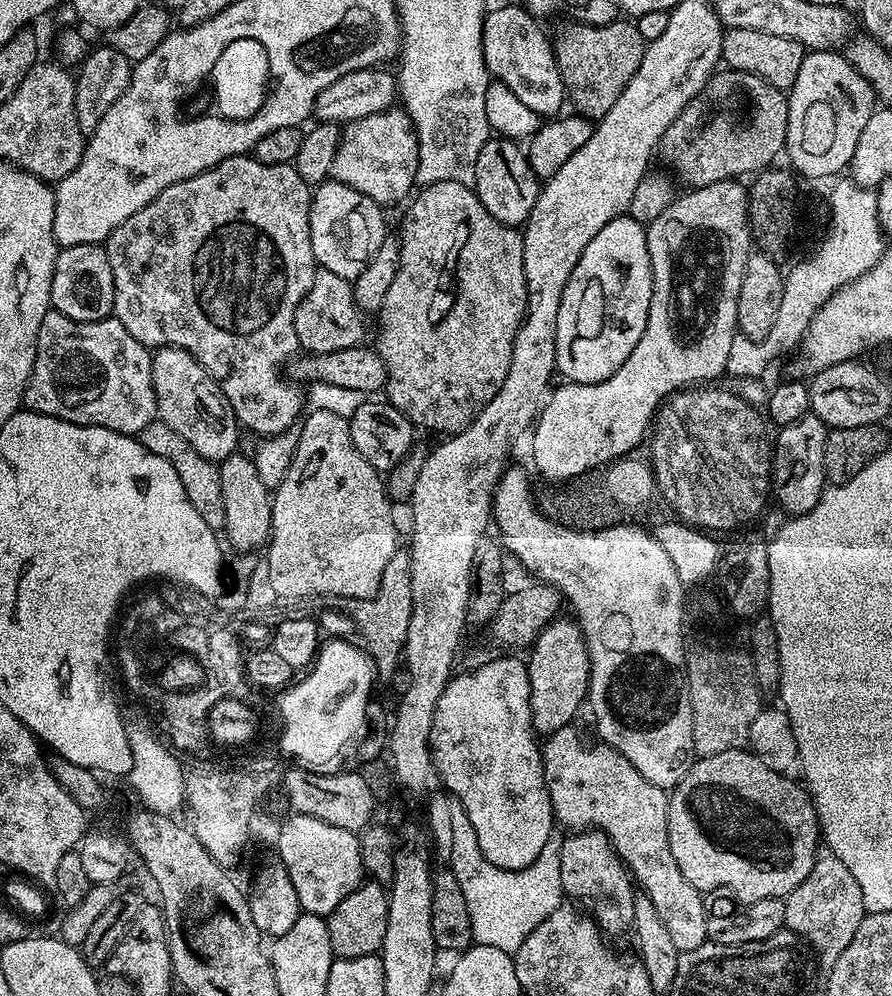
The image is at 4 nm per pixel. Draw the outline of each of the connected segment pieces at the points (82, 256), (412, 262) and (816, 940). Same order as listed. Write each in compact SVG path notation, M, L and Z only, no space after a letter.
M98 244L60 248L54 262L51 307L66 314L66 318L90 322L109 319L113 315L113 306L114 274L110 270L107 251Z
M443 180L442 182L425 184L411 197L408 206L408 213L404 216L404 225L401 226L400 232L398 231L400 262L394 274L394 283L390 285L390 291L386 293L386 302L382 302L378 313L380 333L376 336L374 347L386 366L386 374L388 375L387 403L395 406L417 429L429 428L432 432L455 434L472 425L472 420L484 409L486 402L490 402L490 398L494 398L494 394L498 394L502 382L506 382L506 370L510 370L514 338L518 334L520 324L524 321L524 311L528 301L526 266L524 265L524 237L513 225L498 222L498 218L494 218L490 214L490 210L486 210L486 206L482 206L475 191L462 182Z
M835 850L817 851L810 874L806 874L805 880L789 896L783 897L783 901L784 928L795 932L814 956L816 951L817 958L824 966L838 962L838 954L850 946L850 938L854 938L866 915L862 890L858 890L854 874L846 870Z

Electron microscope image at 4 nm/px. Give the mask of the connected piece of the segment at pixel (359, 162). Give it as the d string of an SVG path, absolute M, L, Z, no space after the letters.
M393 106L382 114L370 114L370 118L358 118L343 129L340 145L334 154L331 179L342 182L370 198L381 206L396 204L399 200L407 201L417 187L416 163L418 162L418 138L412 118L403 107Z

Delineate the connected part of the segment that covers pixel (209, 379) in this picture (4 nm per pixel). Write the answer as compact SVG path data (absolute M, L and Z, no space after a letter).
M158 348L152 352L152 381L156 395L156 414L158 419L166 422L174 434L182 434L202 458L213 462L221 462L237 451L237 444L242 435L236 422L236 416L228 405L228 400L216 384L216 379L186 350L181 348Z

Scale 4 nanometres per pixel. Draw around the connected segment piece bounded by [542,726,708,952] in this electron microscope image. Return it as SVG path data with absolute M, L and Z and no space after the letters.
M569 726L551 733L548 741L542 744L542 759L544 762L544 781L552 799L552 815L555 823L564 830L582 832L595 830L608 835L608 840L614 846L619 856L626 858L626 863L638 885L639 891L650 898L654 910L658 910L658 918L670 933L674 946L680 952L698 950L708 940L706 930L706 903L700 889L690 886L686 878L682 878L682 870L678 870L678 862L674 862L674 854L670 854L670 834L668 833L668 798L669 793L663 788L654 786L654 782L646 782L638 770L618 750L609 744L596 742L591 748L578 733L575 727Z

